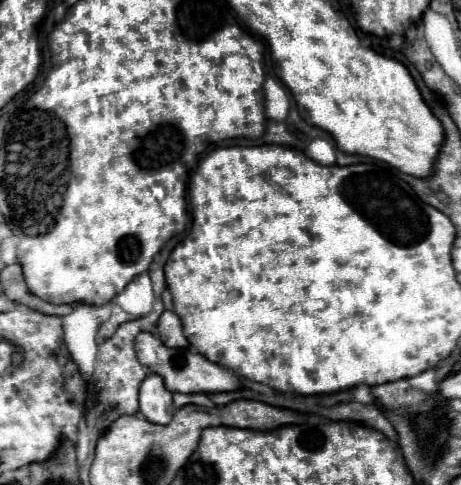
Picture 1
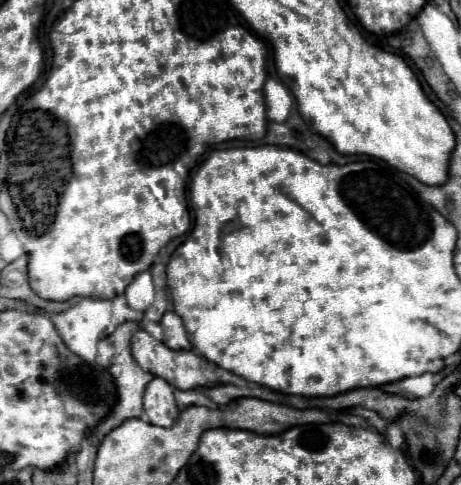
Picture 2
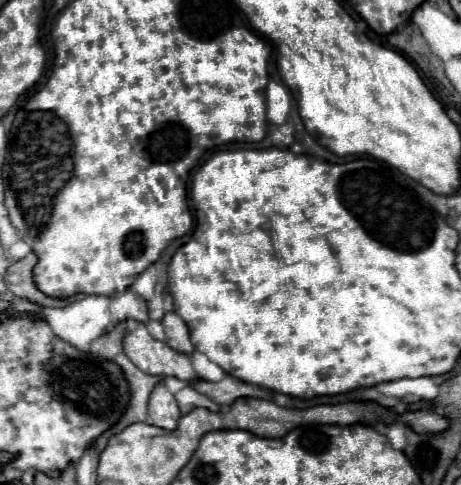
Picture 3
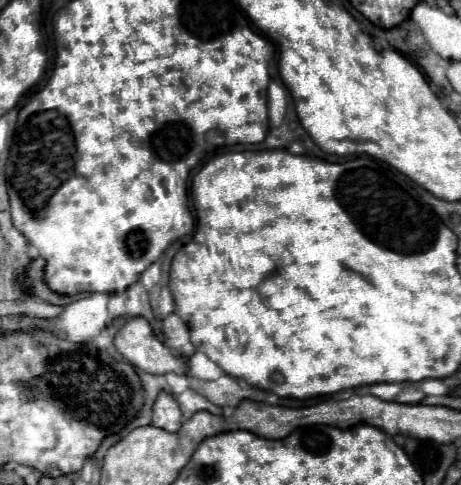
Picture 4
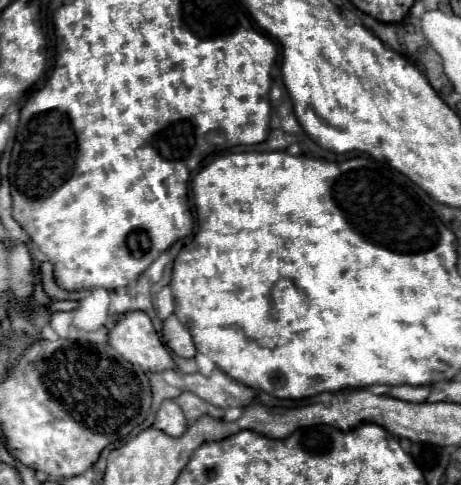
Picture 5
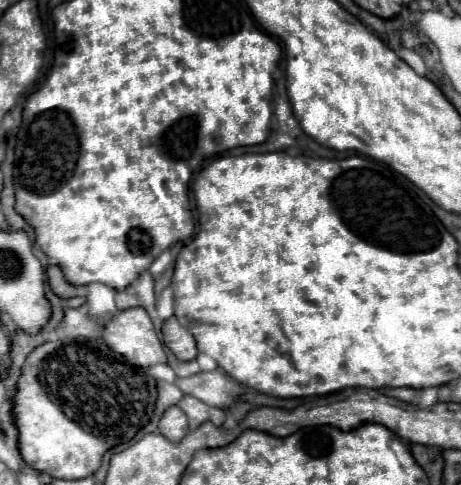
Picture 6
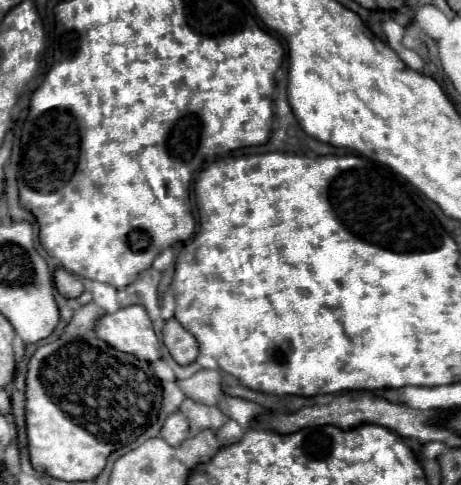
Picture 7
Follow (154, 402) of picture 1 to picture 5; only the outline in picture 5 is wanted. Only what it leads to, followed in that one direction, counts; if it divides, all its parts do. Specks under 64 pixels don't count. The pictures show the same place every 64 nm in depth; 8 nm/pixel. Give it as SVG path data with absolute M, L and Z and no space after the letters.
M164 400L164 404L160 406L158 414L156 414L156 422L154 422L154 428L166 432L168 436L182 436L188 428L188 422L184 418L184 412L182 408L174 402L174 400Z

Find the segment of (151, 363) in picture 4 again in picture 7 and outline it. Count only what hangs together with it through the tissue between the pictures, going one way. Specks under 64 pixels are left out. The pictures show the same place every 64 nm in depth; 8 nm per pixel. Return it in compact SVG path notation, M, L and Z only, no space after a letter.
M126 306L112 314L104 314L96 320L94 332L100 340L120 352L128 352L140 360L158 360L158 338L148 322L148 314L142 306Z

